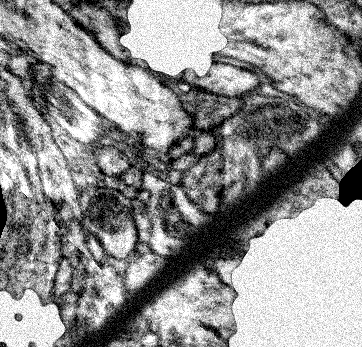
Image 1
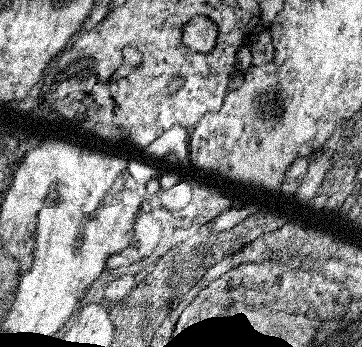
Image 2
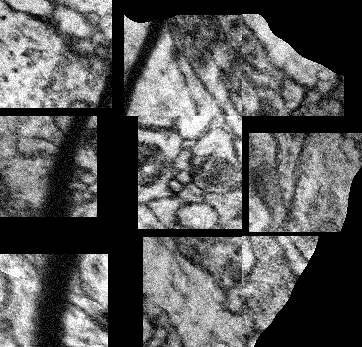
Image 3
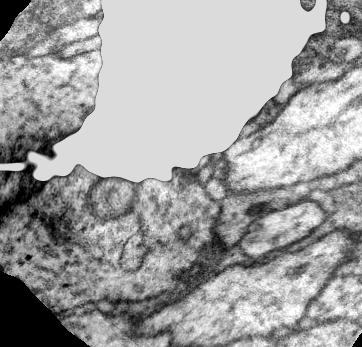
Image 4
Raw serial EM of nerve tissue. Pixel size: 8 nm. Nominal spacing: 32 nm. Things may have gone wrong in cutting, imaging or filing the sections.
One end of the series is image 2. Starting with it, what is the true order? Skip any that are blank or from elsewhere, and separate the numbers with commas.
2, 4, 3, 1

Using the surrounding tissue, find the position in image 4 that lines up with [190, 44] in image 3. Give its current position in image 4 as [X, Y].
[63, 36]

